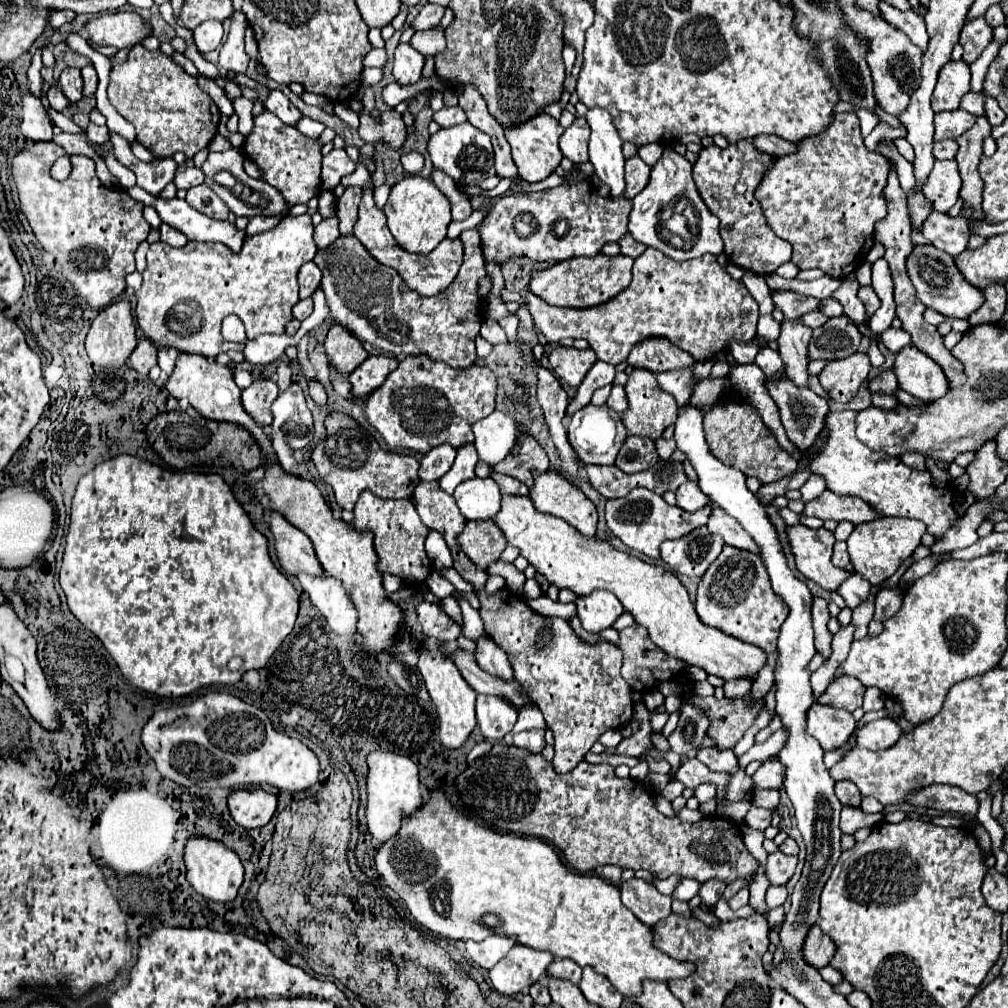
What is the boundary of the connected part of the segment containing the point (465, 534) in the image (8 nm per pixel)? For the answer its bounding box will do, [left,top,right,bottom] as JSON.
[456,519,506,569]

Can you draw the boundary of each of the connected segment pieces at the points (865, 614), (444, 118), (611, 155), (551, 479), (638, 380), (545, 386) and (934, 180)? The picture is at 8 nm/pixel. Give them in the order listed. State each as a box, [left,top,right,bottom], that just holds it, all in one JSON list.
[[850,585,882,639],[432,107,466,127],[586,107,624,199],[530,471,598,537],[622,369,678,439],[538,367,578,473],[922,159,962,213]]

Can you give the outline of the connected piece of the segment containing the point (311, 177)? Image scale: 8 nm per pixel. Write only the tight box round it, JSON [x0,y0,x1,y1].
[242,111,322,207]

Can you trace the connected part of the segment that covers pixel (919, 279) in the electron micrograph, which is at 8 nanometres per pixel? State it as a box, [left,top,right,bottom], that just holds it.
[908,245,984,319]

